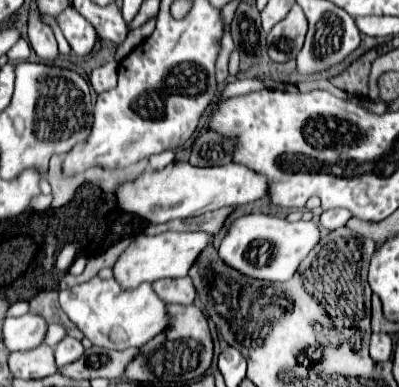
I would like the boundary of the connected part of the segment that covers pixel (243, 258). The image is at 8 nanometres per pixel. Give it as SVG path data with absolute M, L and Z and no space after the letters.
M256 213L256 215L244 215L232 223L218 253L228 267L236 269L238 273L244 273L246 277L260 281L288 281L294 277L294 273L298 273L300 263L318 245L318 241L320 241L320 229L312 221L290 223L282 217Z

